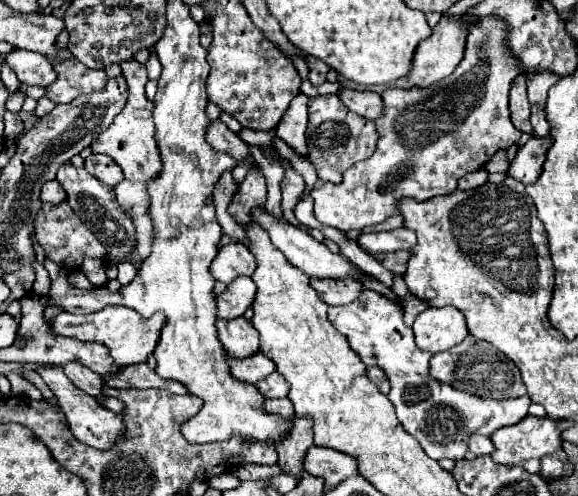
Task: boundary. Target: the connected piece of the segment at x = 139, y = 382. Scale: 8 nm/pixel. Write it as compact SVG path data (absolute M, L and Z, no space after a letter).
M138 363L138 365L128 365L124 367L124 371L120 371L120 375L112 375L112 379L104 379L104 383L108 387L114 389L168 389L172 393L178 395L188 395L188 389L172 379L162 379L154 369L148 367L148 363Z

